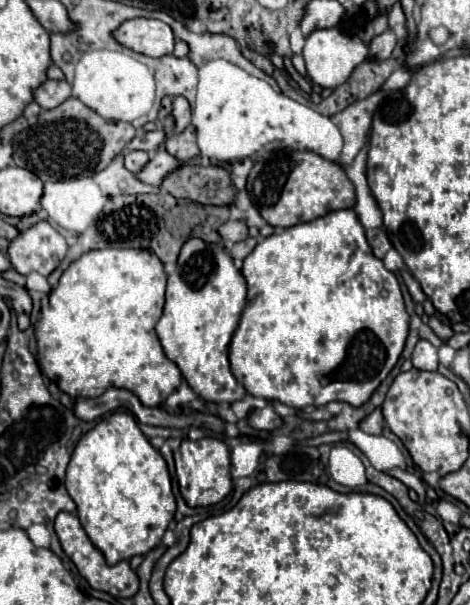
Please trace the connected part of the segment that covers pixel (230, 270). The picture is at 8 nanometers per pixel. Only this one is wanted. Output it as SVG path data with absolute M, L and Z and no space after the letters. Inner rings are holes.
M188 238L182 244L176 270L168 276L164 314L156 324L156 334L164 354L178 364L192 390L204 400L232 404L246 394L232 376L228 362L228 346L244 306L246 280L222 242L210 244L200 238Z

